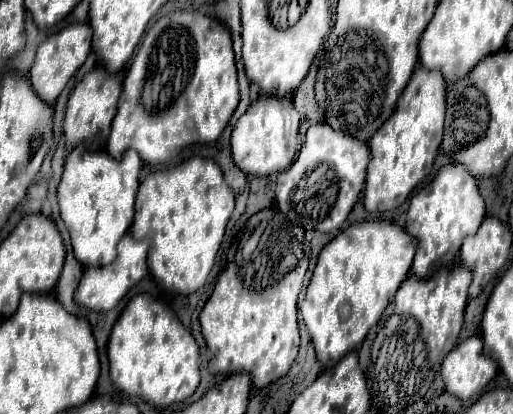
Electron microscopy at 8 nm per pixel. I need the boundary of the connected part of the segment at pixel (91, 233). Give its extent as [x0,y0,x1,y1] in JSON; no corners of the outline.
[58,145,142,267]

